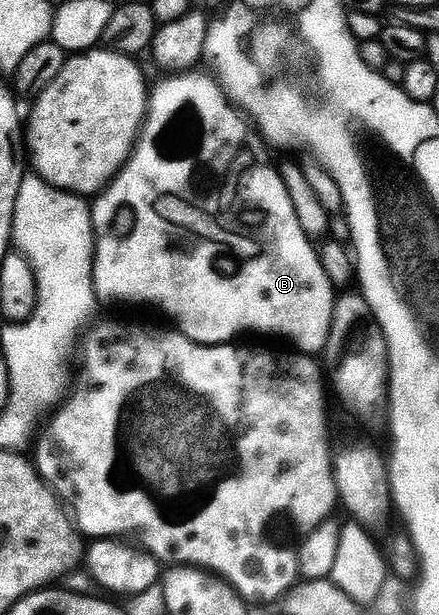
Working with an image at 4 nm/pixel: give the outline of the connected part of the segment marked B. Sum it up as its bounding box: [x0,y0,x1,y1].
[91,70,338,357]

